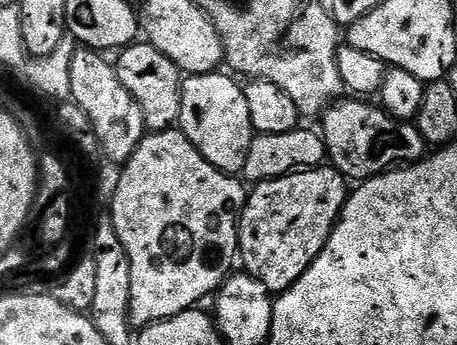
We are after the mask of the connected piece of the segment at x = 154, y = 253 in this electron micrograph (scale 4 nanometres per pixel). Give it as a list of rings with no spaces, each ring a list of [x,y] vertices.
[[[178,128],[160,129],[151,131],[143,138],[143,142],[133,151],[133,155],[127,160],[126,165],[122,166],[118,174],[116,183],[116,194],[113,195],[109,212],[112,217],[113,227],[120,237],[121,243],[127,252],[129,268],[132,271],[132,287],[129,290],[128,315],[132,326],[146,327],[152,325],[154,321],[164,321],[173,315],[181,315],[186,309],[196,308],[207,296],[218,294],[220,287],[228,277],[232,276],[234,265],[237,265],[239,257],[239,214],[243,212],[249,196],[248,190],[243,190],[244,182],[238,176],[230,173],[223,173],[217,167],[210,165],[197,151],[197,147],[182,133]]]

